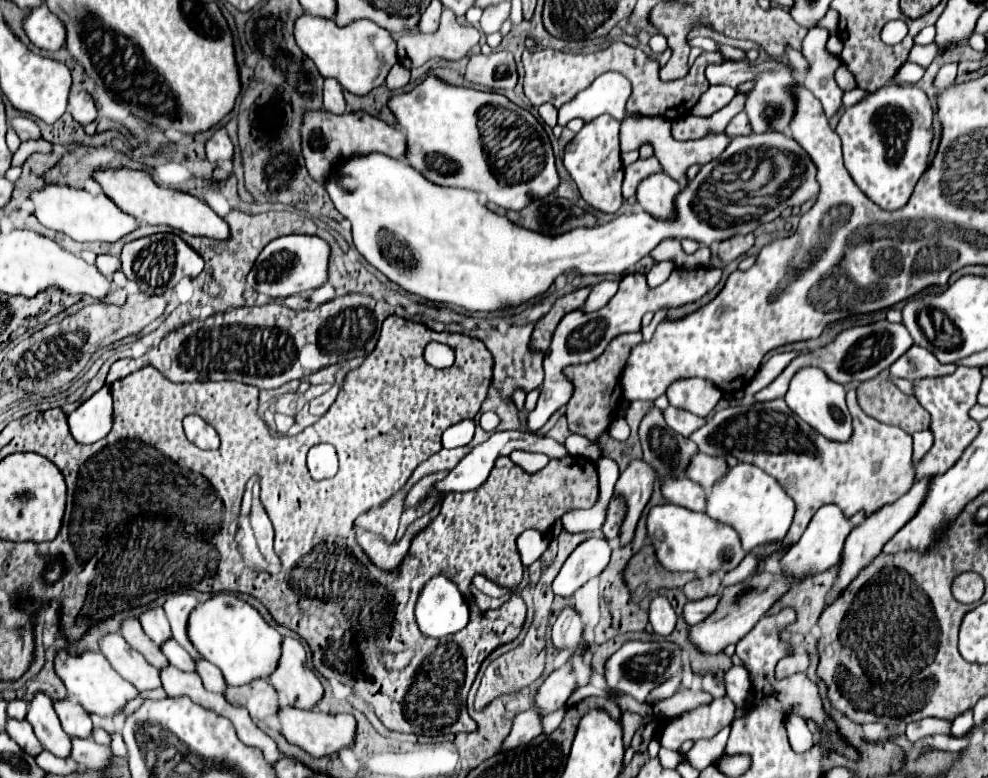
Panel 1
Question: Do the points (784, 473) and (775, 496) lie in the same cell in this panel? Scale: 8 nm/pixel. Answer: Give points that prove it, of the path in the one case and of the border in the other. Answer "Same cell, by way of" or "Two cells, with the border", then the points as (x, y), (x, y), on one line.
Two cells, with the border (746, 463), (761, 468), (766, 474), (775, 478), (782, 487), (782, 490), (794, 501), (793, 524), (785, 535)

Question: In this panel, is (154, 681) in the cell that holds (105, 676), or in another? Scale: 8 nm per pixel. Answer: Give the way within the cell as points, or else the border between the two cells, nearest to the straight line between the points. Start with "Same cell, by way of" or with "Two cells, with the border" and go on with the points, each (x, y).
Two cells, with the border (99, 651), (106, 657), (112, 668), (124, 680), (133, 684), (139, 690), (139, 693)

